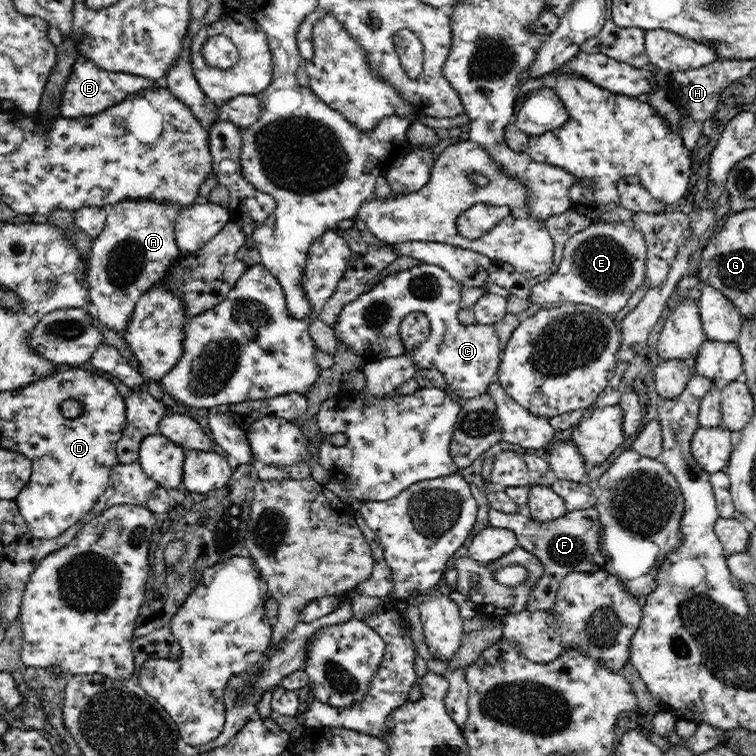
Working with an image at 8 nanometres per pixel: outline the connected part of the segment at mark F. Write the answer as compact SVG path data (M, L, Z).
M490 508L488 510L488 527L506 527L517 532L518 547L537 557L544 565L540 582L532 588L530 598L525 604L525 610L549 610L555 604L557 593L568 573L593 573L605 568L609 562L604 557L600 547L599 512L596 508L567 511L558 519L534 520L523 512L520 514L506 514Z

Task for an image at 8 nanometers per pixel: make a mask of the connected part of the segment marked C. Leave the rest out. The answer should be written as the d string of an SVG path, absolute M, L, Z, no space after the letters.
M424 262L421 265L406 270L388 274L369 290L362 293L355 301L344 306L339 314L333 331L337 339L346 346L352 348L365 364L376 362L386 357L408 356L406 343L401 338L401 324L410 313L422 313L427 316L431 323L429 338L420 344L415 352L416 365L418 368L437 368L444 375L451 391L458 393L462 398L474 398L487 392L490 382L497 379L499 362L503 353L498 343L498 335L493 325L470 324L465 326L458 320L458 311L461 309L461 288L457 280L454 280L446 270L433 263Z

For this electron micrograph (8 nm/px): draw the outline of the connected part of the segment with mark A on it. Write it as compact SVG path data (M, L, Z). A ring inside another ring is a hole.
M124 200L113 205L104 205L108 218L103 231L93 240L88 262L88 294L96 320L110 330L122 334L128 324L138 299L148 289L164 278L166 272L175 264L180 252L175 241L175 222L183 208L172 204L157 204L148 200Z

